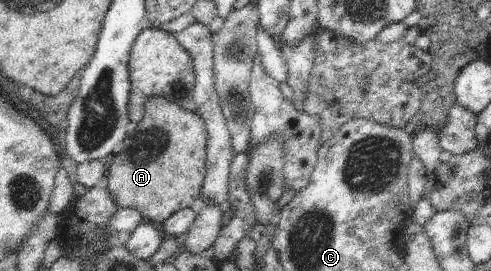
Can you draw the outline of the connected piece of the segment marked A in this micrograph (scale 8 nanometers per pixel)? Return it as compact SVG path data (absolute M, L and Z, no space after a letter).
M151 97L145 103L145 116L123 140L110 166L108 189L119 207L136 208L145 218L161 226L174 212L191 208L198 200L206 175L208 130L199 113L184 109L165 97Z

